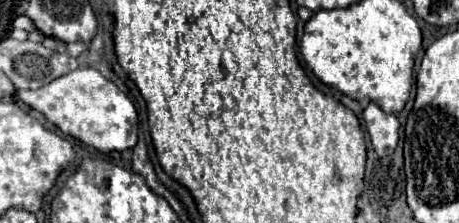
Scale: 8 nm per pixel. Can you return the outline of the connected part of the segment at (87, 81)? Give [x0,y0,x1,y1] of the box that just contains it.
[17,67,137,151]

